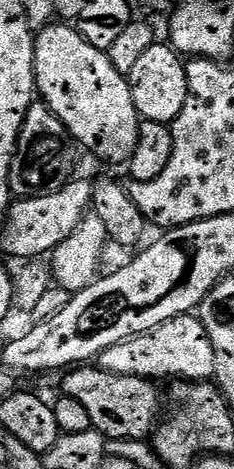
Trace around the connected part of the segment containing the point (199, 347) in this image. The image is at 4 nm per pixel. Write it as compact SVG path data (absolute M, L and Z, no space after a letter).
M194 314L177 316L161 324L151 333L140 334L107 348L97 358L98 366L115 374L129 374L160 381L167 377L187 383L205 383L216 371L216 356L212 340L203 322Z

